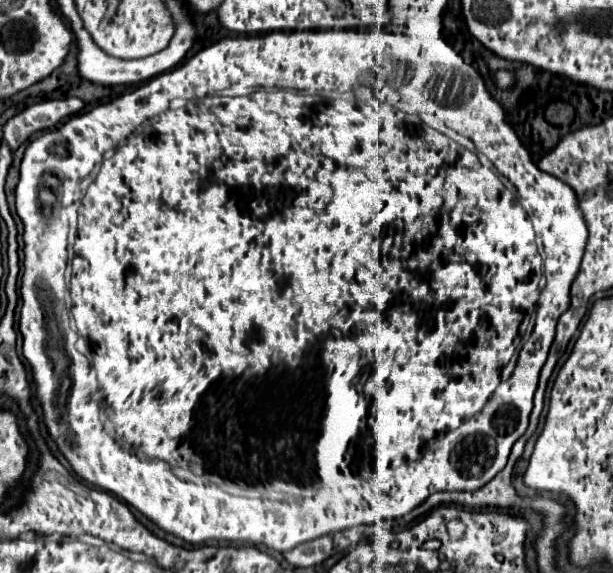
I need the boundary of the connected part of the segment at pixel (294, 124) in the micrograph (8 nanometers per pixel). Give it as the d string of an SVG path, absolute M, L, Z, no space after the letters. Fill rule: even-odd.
M440 17L440 21L438 21L438 25L436 25L436 45L438 45L438 47L436 47L436 45L432 45L432 47L434 47L434 49L438 49L438 51L436 51L436 53L438 53L438 55L440 55L440 57L432 57L432 59L428 59L428 61L424 61L424 49L426 49L426 43L422 43L422 41L418 41L418 43L414 43L414 47L412 47L412 51L410 51L410 53L408 53L408 57L406 57L406 63L410 63L410 65L412 65L412 73L414 73L414 71L416 71L416 69L420 69L420 113L418 113L418 101L404 101L404 95L394 95L394 93L400 93L400 91L398 91L398 77L394 77L394 79L388 79L388 83L384 83L384 85L376 85L376 91L372 91L372 99L370 99L370 103L360 103L360 101L356 101L356 103L358 103L358 105L354 105L354 107L352 107L352 101L348 101L348 97L346 97L346 95L344 95L344 93L346 93L346 91L344 91L344 89L340 89L340 93L342 93L342 97L344 97L344 99L334 99L334 101L332 101L332 99L328 99L328 97L324 97L324 95L322 95L322 93L318 93L318 91L322 91L322 89L324 89L324 91L326 91L326 89L336 89L336 87L338 87L338 85L340 85L340 87L346 87L346 89L348 89L348 79L360 79L360 73L364 73L364 71L366 71L366 69L362 69L362 63L352 63L352 61L356 61L356 59L360 59L360 35L366 35L366 33L360 33L360 31L352 31L352 29L350 29L350 31L290 31L290 33L288 33L288 31L284 31L284 33L266 33L266 35L244 35L244 37L226 37L226 39L220 39L220 40L219 40L219 41L218 41L218 43L214 43L214 45L210 45L210 47L204 47L204 49L200 49L200 51L198 51L198 53L196 53L196 55L194 55L194 57L190 57L190 59L188 59L188 61L186 61L186 63L182 63L182 65L178 65L178 67L174 67L174 69L170 69L170 71L166 71L166 73L160 73L160 75L156 75L156 77L154 77L154 79L150 79L150 81L148 81L148 83L146 83L146 85L142 85L142 87L138 87L138 89L136 89L136 91L132 91L132 93L124 93L124 94L122 94L122 95L119 95L119 96L117 96L117 97L116 97L116 98L114 98L114 101L112 101L112 103L106 103L106 105L100 105L100 107L96 107L96 109L92 109L92 111L88 111L88 113L82 113L82 115L74 115L74 117L70 117L70 119L68 119L68 121L66 121L66 123L64 123L64 125L60 125L60 127L58 127L58 129L52 129L52 131L44 131L44 133L42 133L42 135L40 135L40 137L36 137L36 139L34 139L34 141L32 141L32 143L30 143L30 145L28 145L28 149L26 149L26 153L24 153L24 159L22 159L22 165L20 165L20 183L18 183L18 185L17 185L17 187L16 187L16 211L18 211L18 216L19 216L19 217L20 217L20 218L21 218L21 220L22 220L22 222L23 222L23 226L24 226L24 233L23 233L23 242L24 242L24 244L25 244L25 246L24 246L24 255L25 255L25 257L24 257L24 261L23 261L23 266L24 266L24 277L22 277L22 289L20 289L20 295L38 295L38 301L22 301L22 309L20 309L20 333L22 333L22 337L24 337L24 345L22 345L22 353L24 353L24 357L26 357L26 361L28 361L28 365L30 365L30 371L32 371L32 379L34 379L34 377L36 377L36 375L38 375L38 377L40 377L40 383L36 383L36 397L38 397L38 401L40 401L40 407L42 407L42 417L44 417L44 423L46 423L46 429L48 429L48 435L50 435L50 437L52 437L52 441L54 441L54 443L56 443L56 447L58 447L58 451L60 451L60 453L62 453L62 455L64 455L64 459L66 459L66 461L68 461L68 463L70 463L70 467L72 467L72 469L74 469L74 473L76 473L76 475L78 475L78 477L80 477L80 479L82 479L82 481L86 481L86 483L90 483L90 485L94 485L94 487L98 487L98 489L104 489L104 491L108 491L108 493L112 493L112 495L114 495L114 497L118 497L118 499L122 499L122 501L124 501L124 503L128 503L128 505L130 505L130 507L134 507L134 509L138 509L138 511L140 511L140 513L142 513L142 515L144 515L144 517L148 517L148 519L150 519L150 521L152 521L152 523L154 523L154 525L158 525L158 527L160 527L160 529L162 529L162 531L166 531L166 533L170 533L170 535L174 535L174 537L180 537L180 539L182 539L182 541L186 541L186 543L192 543L192 545L198 545L198 543L208 543L208 541L228 541L228 543L246 543L246 545L262 545L262 547L270 547L270 549L276 549L276 551L282 551L282 553L284 553L284 551L290 551L290 549L294 549L294 547L296 547L296 545L300 545L300 543L304 543L304 541L308 541L308 539L314 539L314 537L320 537L320 535L326 535L326 533L332 533L332 531L342 531L342 529L350 529L350 527L356 527L356 525L372 525L372 523L378 523L378 521L384 521L384 519L398 519L398 517L404 517L404 515L406 515L406 513L410 513L410 511L412 511L412 509L416 509L416 507L418 507L418 505L420 505L420 503L422 503L422 501L424 501L424 499L426 499L426 497L430 497L430 495L432 495L432 493L438 493L438 491L476 491L476 489L480 489L480 487L484 487L484 485L486 485L486 483L488 483L488 481L492 481L492 479L494 479L494 477L496 477L496 473L500 473L500 471L502 471L502 469L504 469L504 467L506 467L506 459L508 459L508 455L510 455L510 449L512 449L512 445L514 445L514 443L516 443L516 441L518 441L518 439L520 439L520 437L522 437L522 435L524 435L524 433L526 433L526 429L528 429L528 417L530 417L530 411L532 411L532 397L534 397L534 391L536 391L536 387L538 387L538 375L540 375L540 369L542 369L542 365L544 365L544 363L546 363L546 357L548 357L548 349L550 349L550 345L552 345L552 341L554 341L554 331L556 331L556 323L558 323L558 319L560 319L560 315L562 315L562 313L564 313L564 311L568 311L568 305L570 305L570 287L572 287L572 283L574 283L574 279L576 279L576 275L578 275L578 271L580 271L580 261L582 261L582 255L584 255L584 249L586 249L586 243L588 243L588 225L586 225L586 219L584 219L584 215L582 215L582 213L580 213L580 211L582 211L582 209L580 209L580 203L578 203L578 199L576 199L576 193L574 193L574 189L572 189L572 187L570 187L570 185L566 185L566 183L564 183L564 181L560 181L560 179L558 179L558 177L554 177L554 175L550 175L550 173L546 173L546 171L542 171L542 169L538 169L538 165L536 165L536 163L534 163L534 161L532 161L532 157L530 157L530 151L528 151L528 149L526 149L526 147L524 147L524 143L522 143L522 141L520 141L520 139L518 139L518 135L516 135L516 133L514 133L514 129L512 129L512 127L510 127L510 125L508 125L508 123L506 123L506 121L504 121L504 109L502 109L502 107L500 107L500 103L498 103L498 101L496 101L496 99L494 99L494 97L492 97L492 95L490 95L490 93L488 93L488 89L486 89L486 85L484 85L484 79L482 79L482 77L476 77L476 93L472 93L472 101L464 101L464 59L462 59L462 57L460 57L460 55L458 55L458 53L456 53L456 51L454 51L454 49L452 49L452 47L450 47L450 45L448 45L448 43L446 43L446 41L444 41L444 37L442 37L442 35L444 35L444 33L440 33L440 31L444 31L444 27L440 27L440 23L442 23L442 17ZM428 83L440 83L440 87L442 87L442 89L440 89L440 91L444 91L444 95L448 95L448 99L446 99L446 97L444 97L444 99L442 99L442 101L440 101L440 103L438 103L438 105L450 105L450 107L436 107L436 91L428 91ZM436 125L444 125L444 127L448 127L448 129L452 129L452 131L456 131L456 133L460 133L460 135L464 135L464 137L468 137L468 139L472 139L472 143L474 143L474 145L476 145L476 151L480 151L480 153L484 153L484 155L486 155L486 157L488 157L488 159L490 159L490 161L492 161L492 163L494 163L494 167L496 167L496 169L498 169L498 171L500 171L500 173L502 173L502 175L506 175L506 177L508 177L508 179L510 179L510 181L512 181L512 183L514 183L514 185L516 185L516 189L518 189L518 193L520 193L520 197L522 197L522 199L524 199L524 205L526 205L526 211L528 211L528 215L530 215L530 217L532 217L532 223L534 223L534 229L532 229L532 223L530 223L530 219L528 219L528 215L526 215L526 211L524 211L524 209L522 209L522 205L520 205L520 203L518 203L518 199L516 199L516 195L514 195L514 193L512 193L512 191L510 191L510 189L508 189L508 187L504 187L504 183L502 183L502 181L500 181L500 177L498 177L498 175L496 175L496 171L494 171L494 167L492 167L492 165L488 165L488 163L486 163L486 165L482 165L482 161L480 161L480 159L478 159L478 155L476 155L476 153L472 153L472 151L470 151L470 149L466 149L466 147L462 147L462 145L460 145L460 143L456 143L456 141L454 141L454 139L450 139L450 137L448 137L448 135L444 135L444 133L440 133L440 131L438 131L438 129L434 129L434 127L436 127ZM44 179L46 179L46 187L44 187L44 189L40 189L40 186L41 186L41 184L42 184L42 181L44 181ZM71 211L72 211L72 212L74 212L74 211L78 211L78 218L77 218L77 226L71 226L71 227L70 227L70 228L69 228L69 221L68 221L68 216L72 216L72 214L71 214ZM382 215L384 215L384 217L386 217L386 219L388 219L388 223L394 223L394 229L390 229L390 225L386 225L386 223L374 223L374 219L378 219L378 217L382 217ZM538 251L540 251L540 255L542 255L542 259L544 259L544 267L546 267L546 287L544 287L544 289L542 289L542 293L540 293L540 289L539 289L539 283L540 283L540 277L542 277L542 271L540 271L540 267L542 267L542 259L540 259L540 255L538 255ZM234 465L244 465L244 467L246 467L246 477L248 477L248 479L246 479L246 481L250 481L250 483L248 483L248 482L246 482L246 481L244 481L244 480L241 480L241 479L238 479L238 473L240 473L240 471L236 471L236 467L234 467ZM174 470L175 470L175 471L177 471L177 472L181 472L181 473L182 473L182 471L183 471L183 473L184 473L184 472L186 472L186 474L187 474L187 471L188 471L188 470L189 470L189 479L186 479L186 477L184 477L184 479L182 479L182 477L178 477L178 475L176 475L176 473L174 473Z

